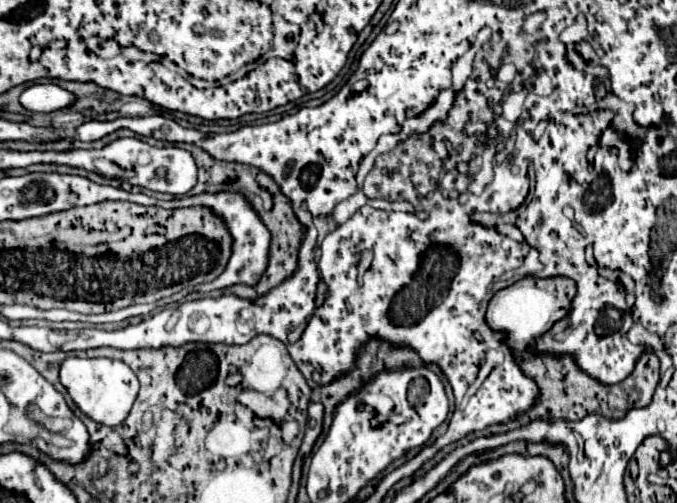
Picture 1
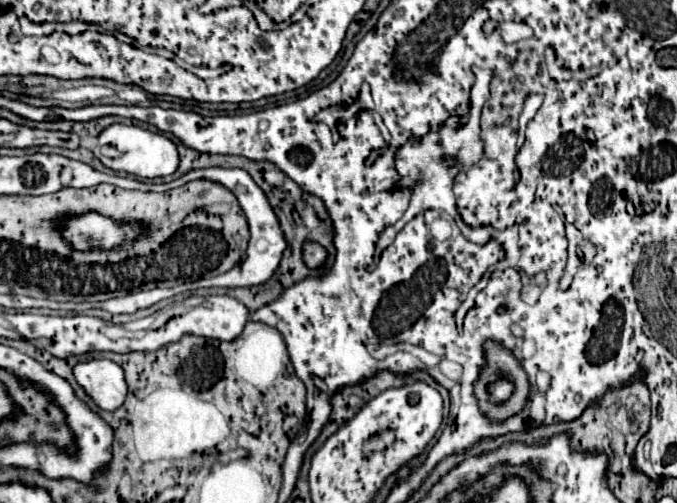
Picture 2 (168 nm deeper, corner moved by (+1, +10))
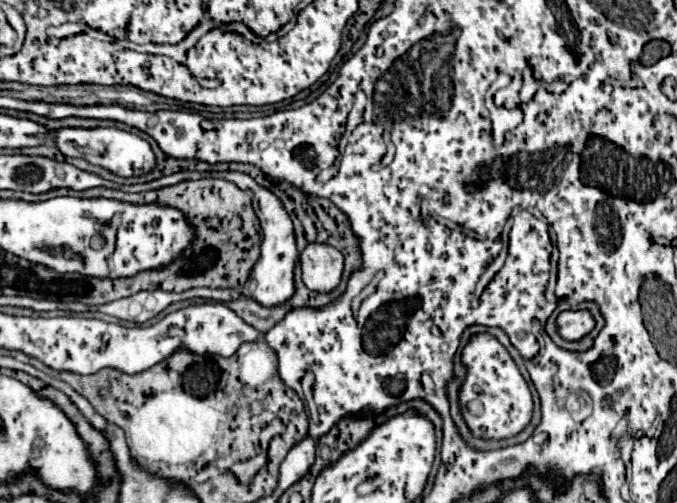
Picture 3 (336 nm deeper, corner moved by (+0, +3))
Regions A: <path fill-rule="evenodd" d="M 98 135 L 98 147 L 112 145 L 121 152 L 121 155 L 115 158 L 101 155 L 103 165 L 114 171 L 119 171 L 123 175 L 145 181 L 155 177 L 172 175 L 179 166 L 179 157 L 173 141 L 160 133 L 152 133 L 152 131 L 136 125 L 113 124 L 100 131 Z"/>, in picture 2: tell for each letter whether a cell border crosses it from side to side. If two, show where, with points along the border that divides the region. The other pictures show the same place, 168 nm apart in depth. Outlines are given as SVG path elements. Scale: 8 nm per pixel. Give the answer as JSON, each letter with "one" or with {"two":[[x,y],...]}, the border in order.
{"A":"one"}

